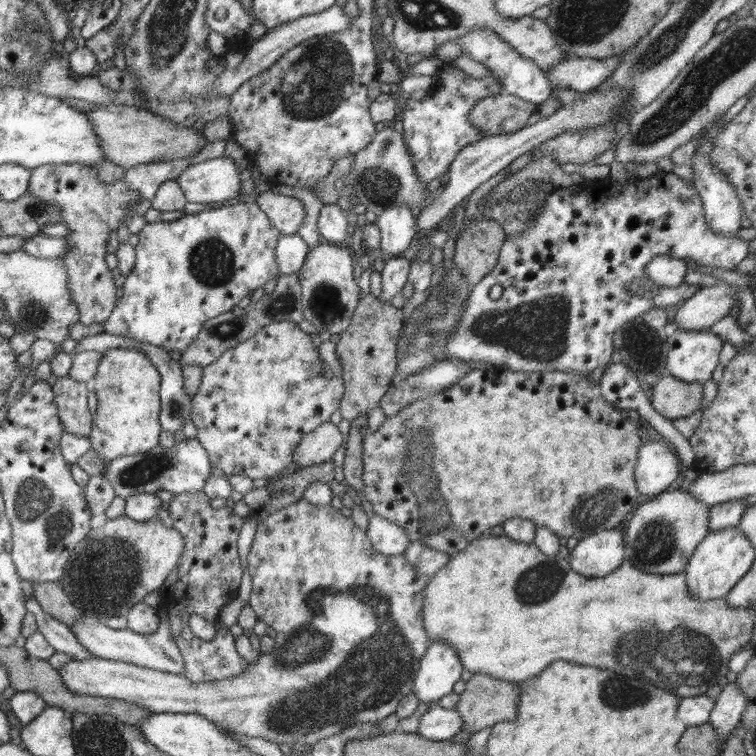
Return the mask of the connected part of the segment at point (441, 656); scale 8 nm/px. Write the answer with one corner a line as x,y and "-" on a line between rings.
434,642
419,660
412,693
420,703
437,703
453,691
452,687
463,674
464,667
456,650
446,642

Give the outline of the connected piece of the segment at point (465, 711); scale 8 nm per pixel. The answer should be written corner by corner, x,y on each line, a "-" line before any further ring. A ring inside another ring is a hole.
477,672
472,674
465,682
465,690
460,694
460,699
455,709
460,713
463,720
463,730
470,733
493,727
500,721
515,721
519,690
517,683
495,679
488,673

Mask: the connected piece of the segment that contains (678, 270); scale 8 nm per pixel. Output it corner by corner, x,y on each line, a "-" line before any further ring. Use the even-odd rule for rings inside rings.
670,255
655,256
645,268
645,273
659,286
675,287
684,283
686,260

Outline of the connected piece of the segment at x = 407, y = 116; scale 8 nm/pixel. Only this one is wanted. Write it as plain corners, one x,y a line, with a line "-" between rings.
452,68
442,71
438,78
435,77
435,83
423,99
406,100
402,116
402,134
419,180
429,184
432,180
446,175
450,163
461,148
485,137
485,132
468,120
470,111
483,98
501,92
504,90
500,81
491,72
483,78
474,78
462,69

